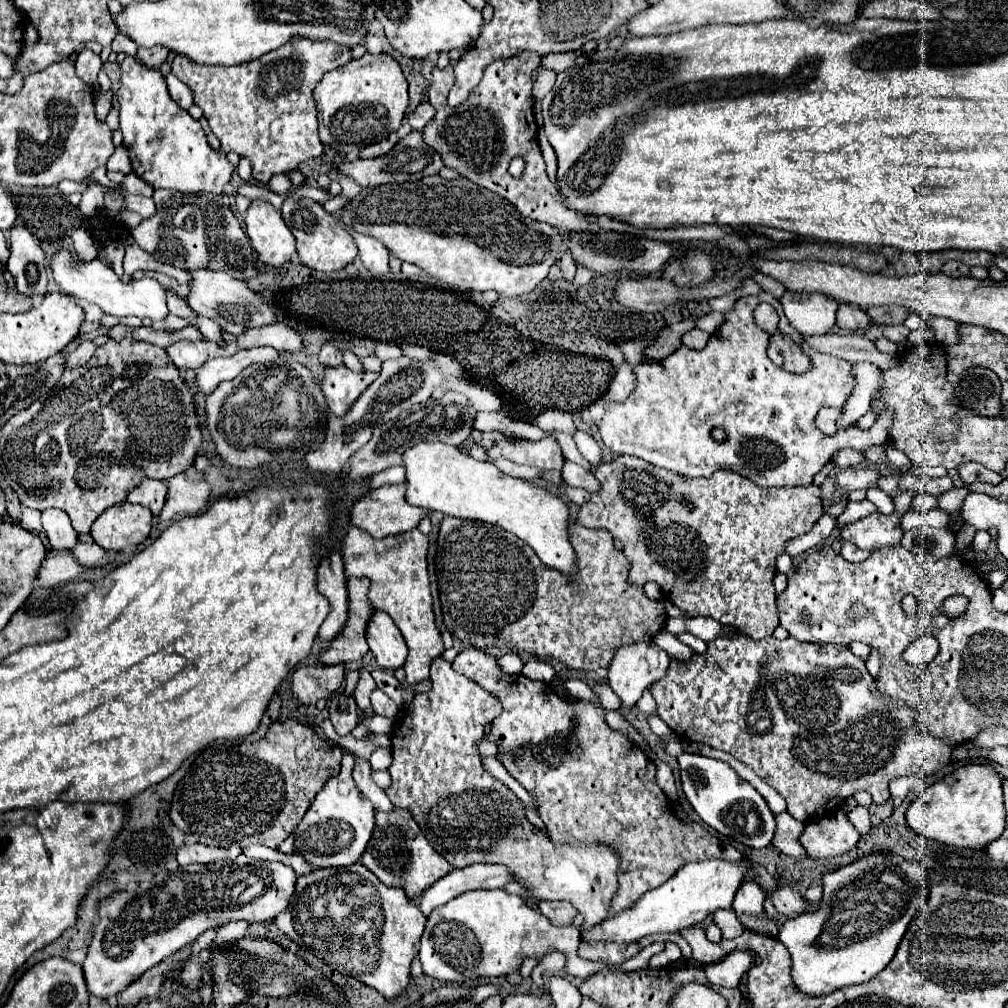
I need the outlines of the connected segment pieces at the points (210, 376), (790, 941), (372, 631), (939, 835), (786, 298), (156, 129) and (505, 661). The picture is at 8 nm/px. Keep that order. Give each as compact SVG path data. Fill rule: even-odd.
M254 347L254 349L242 349L236 355L228 357L228 359L208 359L202 367L196 369L196 381L198 381L198 389L206 395L210 395L218 383L222 381L230 381L234 379L242 369L246 369L252 363L270 363L278 359L278 351L270 349L270 347Z
M868 855L852 865L830 871L824 875L822 887L824 897L820 909L816 913L788 919L778 931L778 941L788 949L792 957L792 983L798 991L810 997L830 995L836 989L864 983L878 975L892 961L910 919L926 903L926 883L922 867L914 861L906 861L894 855Z
M374 611L366 629L366 641L376 657L376 663L384 671L396 671L398 667L404 667L408 645L390 615L384 611Z
M968 763L958 767L944 779L926 787L908 807L906 823L922 837L936 839L946 845L984 849L986 843L998 839L1004 829L1002 779L990 765Z
M792 293L782 295L784 315L790 325L802 335L824 335L830 333L836 323L838 301L820 293Z
M126 57L122 63L122 79L120 79L120 89L116 93L118 105L120 105L120 129L124 133L124 147L130 153L132 169L138 177L142 177L148 185L154 189L172 189L172 191L182 191L182 193L222 193L224 185L230 181L234 167L228 163L226 153L222 149L214 151L206 135L196 119L192 115L178 107L174 99L170 99L166 79L160 71L142 67L134 61L134 57Z
M506 653L506 655L502 655L502 657L498 659L498 663L500 663L500 669L502 669L504 673L508 673L508 675L516 675L516 673L520 673L522 667L524 667L522 659L520 659L516 653Z

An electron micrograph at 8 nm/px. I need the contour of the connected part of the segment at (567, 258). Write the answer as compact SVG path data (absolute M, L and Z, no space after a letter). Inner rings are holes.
M568 252L565 253L565 255L562 257L560 267L563 273L563 277L568 281L573 280L577 268L571 255Z

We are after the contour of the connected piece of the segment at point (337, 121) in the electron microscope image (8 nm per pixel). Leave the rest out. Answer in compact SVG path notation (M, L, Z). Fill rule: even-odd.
M366 53L360 59L352 59L326 73L314 89L314 101L322 145L354 159L360 149L378 143L400 129L408 109L408 81L392 55Z

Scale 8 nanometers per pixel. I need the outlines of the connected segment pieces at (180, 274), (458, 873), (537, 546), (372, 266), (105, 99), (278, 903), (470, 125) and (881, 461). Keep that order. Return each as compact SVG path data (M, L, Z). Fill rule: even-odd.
M136 243L126 247L126 257L124 257L124 273L134 275L136 271L156 271L174 277L180 284L186 284L190 281L188 271L175 268L167 263L156 261L150 253L142 251Z
M474 863L462 869L450 871L444 879L434 883L422 893L418 907L424 915L430 915L432 909L448 903L450 899L470 891L470 889L496 889L504 887L508 881L516 881L514 873L498 863Z
M418 443L410 447L404 451L404 465L408 487L406 499L410 505L502 527L528 543L546 567L560 571L568 577L568 583L576 581L576 551L568 539L570 509L556 493L524 479L510 477L496 465L462 455L458 447L446 443Z
M346 227L350 231L350 235L354 237L356 245L358 245L358 257L362 261L362 265L372 271L376 277L384 277L390 269L388 269L388 249L378 241L372 239L370 235L362 235L358 233L354 227Z
M108 90L106 92L99 91L98 99L95 103L96 117L98 120L105 121L106 116L112 107L112 98L112 90Z
M240 855L234 861L214 861L208 865L188 865L180 867L176 873L162 875L154 879L154 887L140 889L132 887L124 893L116 893L102 901L98 915L100 921L94 927L94 939L88 949L88 957L82 965L84 979L88 985L88 993L98 999L114 999L122 993L130 983L140 979L148 969L164 961L166 957L174 955L176 951L184 949L186 945L194 943L204 931L222 927L230 921L246 921L264 925L272 921L278 913L284 913L290 903L290 895L296 887L296 871L284 863L274 861L254 861L246 855Z
M524 51L510 59L500 59L486 67L482 83L474 87L470 99L462 107L450 107L446 103L448 91L454 85L452 65L444 71L434 69L428 99L436 109L436 117L424 127L424 143L434 147L444 163L472 179L474 183L502 195L518 211L530 219L544 221L562 231L590 231L592 223L584 221L576 211L566 209L562 195L550 183L546 175L544 157L538 147L538 125L534 121L534 99L532 99L532 71L540 67L540 55ZM522 155L526 159L526 169L520 179L508 173L508 163L512 157Z
M876 445L876 447L866 449L866 451L864 451L864 459L866 459L868 463L876 463L876 465L886 465L886 463L888 463L882 445Z

